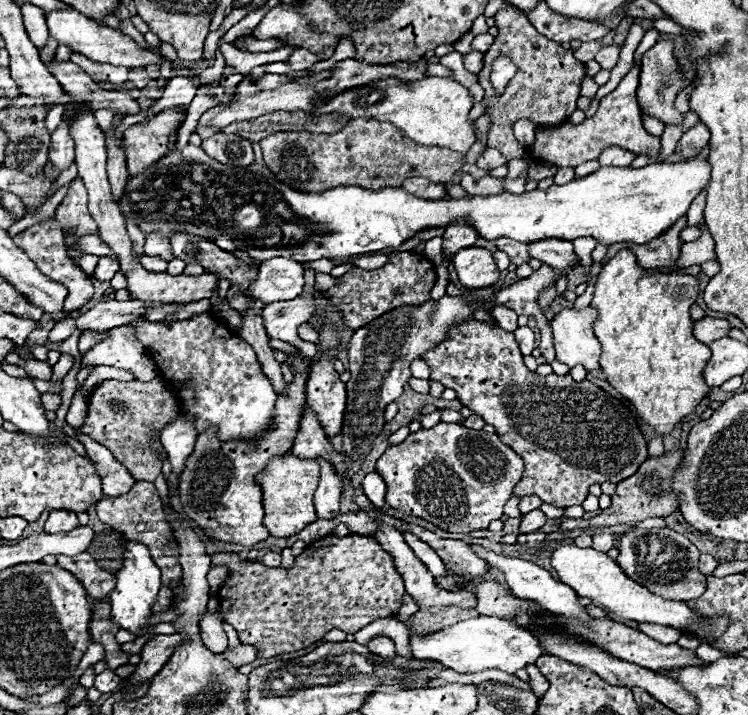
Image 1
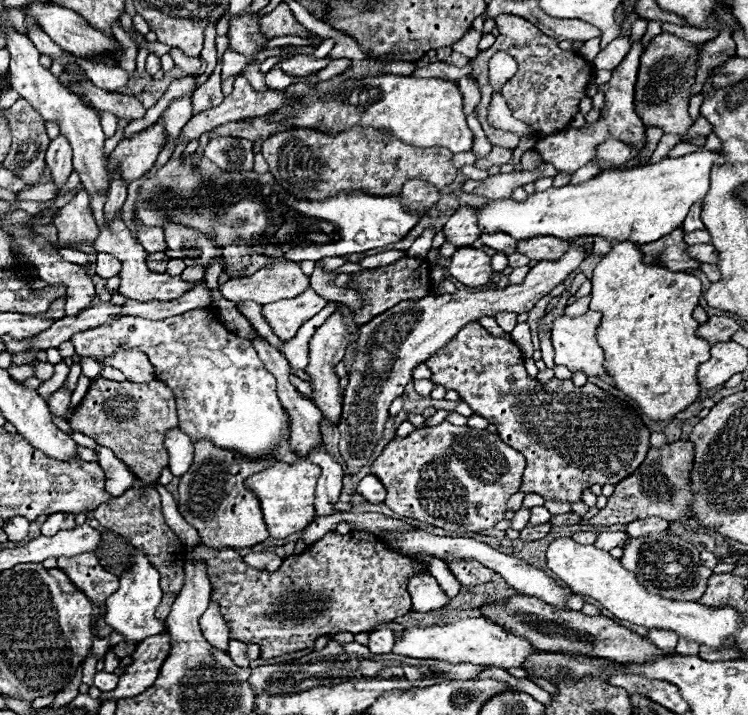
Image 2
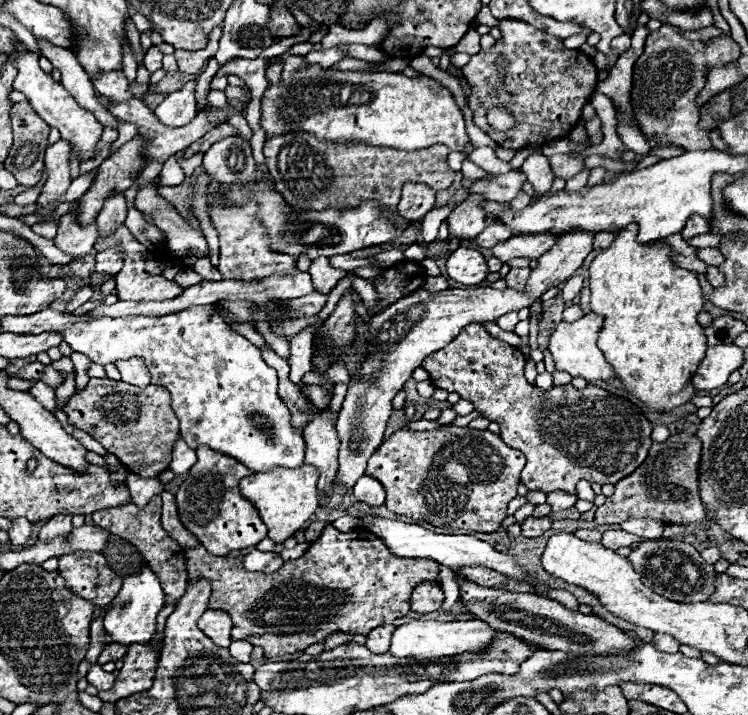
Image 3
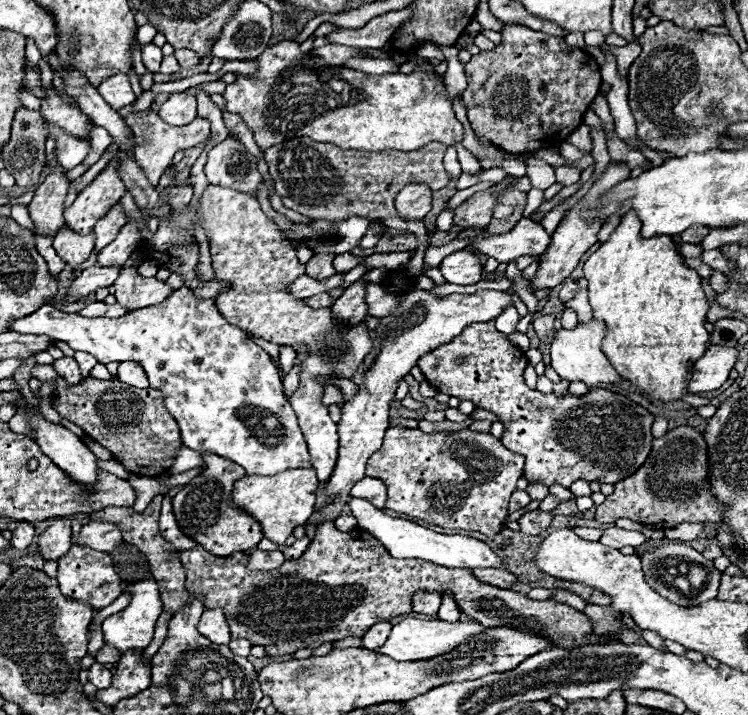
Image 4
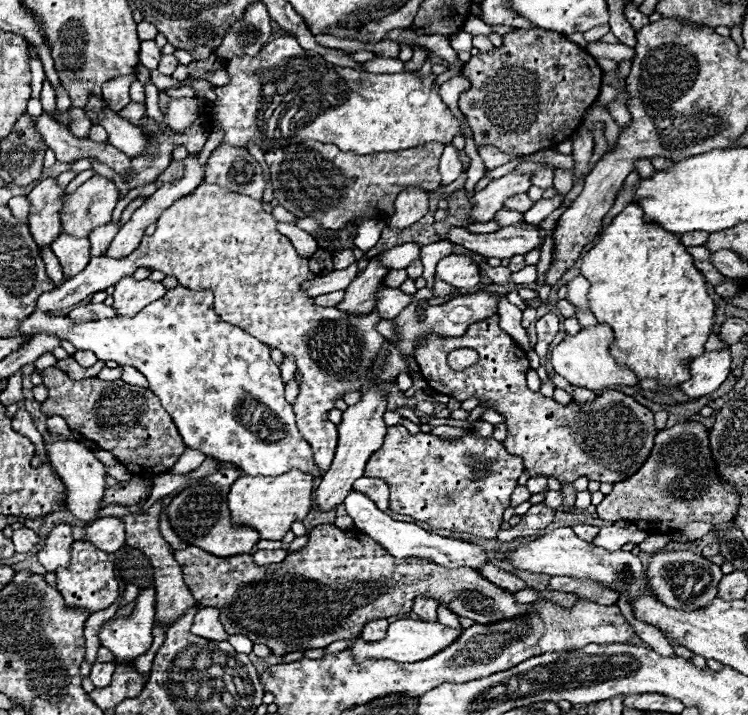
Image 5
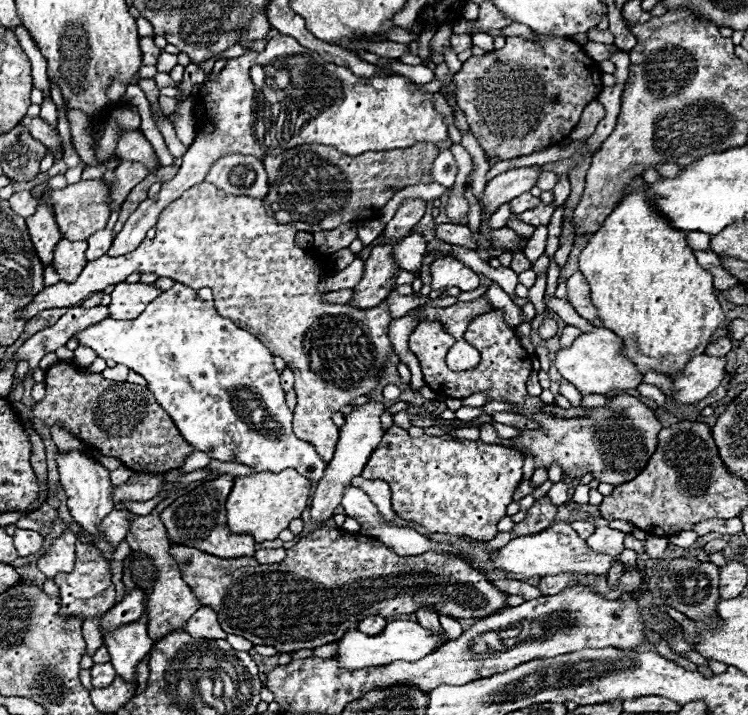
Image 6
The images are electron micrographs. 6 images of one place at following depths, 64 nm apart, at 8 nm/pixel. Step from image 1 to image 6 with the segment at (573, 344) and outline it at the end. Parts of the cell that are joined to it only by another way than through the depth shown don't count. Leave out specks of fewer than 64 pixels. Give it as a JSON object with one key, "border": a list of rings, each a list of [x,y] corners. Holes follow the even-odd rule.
{"border":[[[594,328],[592,332],[582,332],[570,346],[556,352],[556,368],[570,384],[574,384],[582,394],[602,394],[612,396],[630,388],[638,388],[642,374],[636,366],[620,354],[622,340],[608,328]]]}

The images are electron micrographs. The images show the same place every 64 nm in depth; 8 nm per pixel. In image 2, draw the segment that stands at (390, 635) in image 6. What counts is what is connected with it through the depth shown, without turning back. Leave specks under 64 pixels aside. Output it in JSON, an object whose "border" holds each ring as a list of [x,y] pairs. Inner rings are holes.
{"border":[[[480,616],[480,618],[464,618],[454,624],[446,626],[420,626],[420,628],[406,628],[402,640],[396,640],[394,654],[402,654],[408,658],[420,658],[420,660],[444,660],[450,664],[476,664],[476,666],[498,666],[504,670],[520,668],[528,656],[536,654],[536,650],[530,640],[524,636],[516,636],[508,630],[504,630],[500,624]]]}

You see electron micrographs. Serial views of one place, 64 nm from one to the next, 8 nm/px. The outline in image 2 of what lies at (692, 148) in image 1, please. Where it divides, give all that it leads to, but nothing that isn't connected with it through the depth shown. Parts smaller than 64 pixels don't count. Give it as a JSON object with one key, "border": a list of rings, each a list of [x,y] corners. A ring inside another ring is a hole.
{"border":[[[700,116],[700,120],[698,120],[698,122],[694,122],[694,124],[692,124],[692,128],[688,130],[688,134],[684,136],[684,142],[694,140],[696,136],[706,136],[706,138],[708,138],[708,134],[710,134],[710,122],[708,122],[708,120],[704,120],[704,118]]]}

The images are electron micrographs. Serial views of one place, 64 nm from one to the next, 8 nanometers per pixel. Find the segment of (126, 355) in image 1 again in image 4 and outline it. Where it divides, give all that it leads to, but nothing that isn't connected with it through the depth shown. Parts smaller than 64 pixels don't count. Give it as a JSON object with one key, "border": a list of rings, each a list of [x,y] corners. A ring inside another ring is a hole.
{"border":[[[124,362],[124,364],[118,366],[118,380],[128,382],[128,384],[132,384],[132,386],[136,386],[136,388],[146,388],[146,386],[150,386],[146,374],[138,368],[138,364],[132,364],[132,362]]]}

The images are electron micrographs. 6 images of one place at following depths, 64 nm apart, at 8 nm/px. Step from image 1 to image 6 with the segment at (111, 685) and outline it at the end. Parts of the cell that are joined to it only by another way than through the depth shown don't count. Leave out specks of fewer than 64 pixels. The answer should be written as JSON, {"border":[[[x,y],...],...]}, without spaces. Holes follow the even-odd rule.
{"border":[[[106,662],[106,664],[94,664],[90,674],[92,674],[94,688],[106,688],[108,684],[112,684],[112,680],[116,676],[116,670],[112,668],[110,662]]]}

